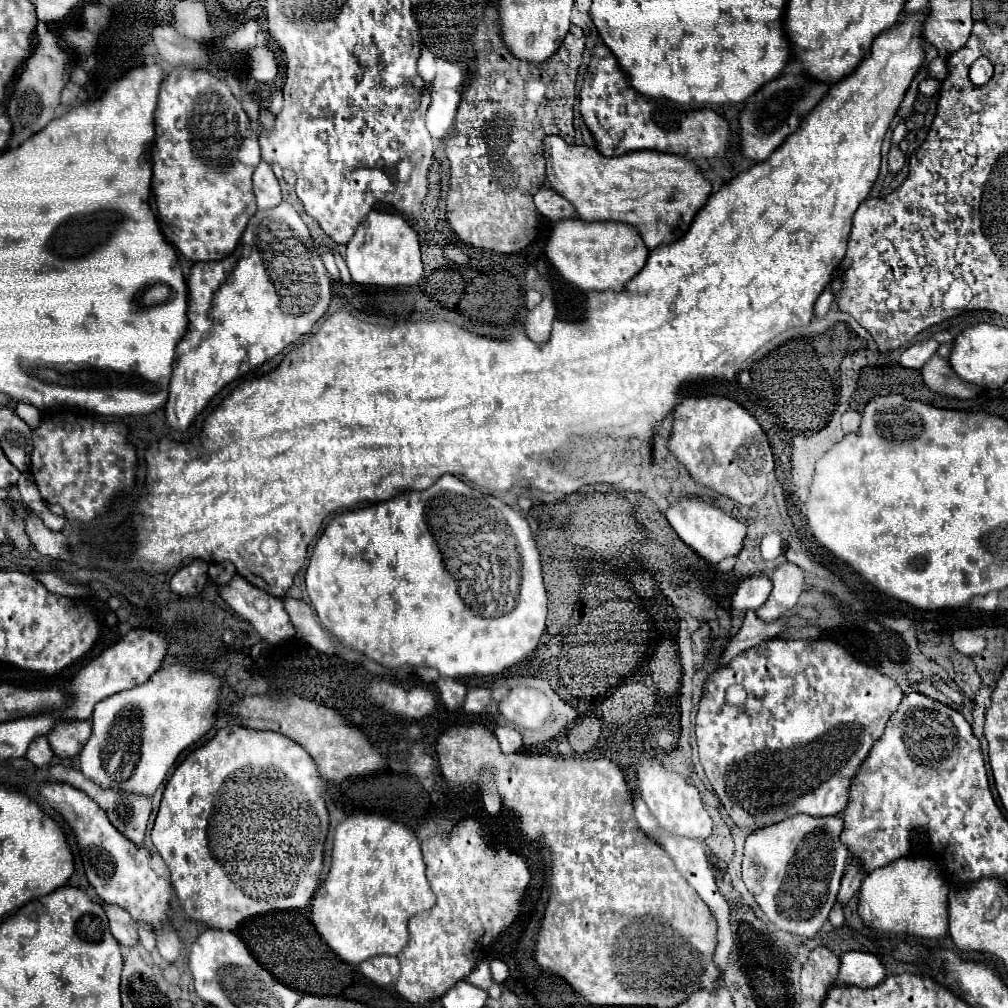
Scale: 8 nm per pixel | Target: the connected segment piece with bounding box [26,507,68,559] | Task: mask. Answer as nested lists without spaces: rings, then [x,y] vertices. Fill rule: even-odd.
[[[26,507],[26,511],[28,511],[26,529],[28,529],[30,541],[36,545],[36,549],[42,555],[46,555],[50,559],[62,559],[68,553],[66,537],[62,533],[56,533],[56,531],[50,531],[48,527],[44,527],[42,519],[32,509]]]

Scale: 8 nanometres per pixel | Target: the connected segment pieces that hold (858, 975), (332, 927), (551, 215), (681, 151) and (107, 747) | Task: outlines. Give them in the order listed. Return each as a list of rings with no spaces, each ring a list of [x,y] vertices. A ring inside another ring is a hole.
[[[846,951],[840,955],[840,969],[832,985],[844,985],[844,987],[874,987],[884,979],[884,965],[882,961],[864,951]]]
[[[382,815],[348,817],[336,829],[330,873],[312,899],[312,921],[316,931],[344,961],[350,963],[362,963],[372,955],[397,955],[408,943],[408,919],[436,903],[436,895],[432,893],[424,871],[420,843],[406,825]]]
[[[542,187],[536,195],[534,195],[534,203],[538,207],[538,211],[550,219],[550,221],[560,221],[560,219],[574,219],[578,213],[574,209],[574,205],[564,199],[562,195],[558,195],[554,189],[546,189]]]
[[[596,43],[592,59],[586,69],[586,81],[580,89],[580,115],[590,129],[598,153],[604,157],[620,157],[628,151],[654,149],[662,153],[680,155],[684,159],[696,157],[728,157],[728,123],[710,109],[682,111],[674,103],[654,103],[628,87],[616,57],[604,43]]]
[[[174,663],[172,667],[158,669],[146,683],[100,701],[92,713],[92,735],[80,751],[82,773],[100,783],[104,789],[132,791],[150,797],[166,779],[166,773],[174,765],[176,757],[186,747],[200,741],[216,723],[216,713],[220,709],[220,691],[222,681],[212,671],[190,669],[186,665]]]

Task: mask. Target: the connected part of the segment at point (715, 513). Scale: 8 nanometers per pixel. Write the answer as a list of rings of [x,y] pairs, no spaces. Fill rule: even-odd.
[[[682,497],[676,505],[672,505],[666,511],[666,519],[670,521],[670,525],[674,527],[674,531],[678,533],[678,537],[692,547],[706,563],[716,565],[726,557],[734,557],[740,555],[740,551],[744,549],[744,539],[746,539],[746,525],[738,523],[734,517],[728,517],[724,511],[720,511],[718,507],[704,503],[700,499],[690,499],[690,497]]]

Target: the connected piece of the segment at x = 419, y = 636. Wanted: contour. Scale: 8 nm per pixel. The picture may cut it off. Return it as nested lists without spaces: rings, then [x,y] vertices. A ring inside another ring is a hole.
[[[442,475],[432,489],[426,491],[412,491],[412,493],[400,493],[394,499],[388,499],[384,503],[374,503],[362,509],[354,509],[352,513],[340,513],[336,515],[328,527],[324,529],[322,537],[318,539],[310,565],[306,571],[306,591],[308,597],[318,613],[320,623],[344,645],[364,653],[372,661],[378,661],[386,667],[400,667],[400,665],[428,665],[436,667],[440,675],[452,677],[452,679],[468,679],[468,677],[488,677],[488,675],[500,675],[508,667],[520,663],[524,657],[528,657],[534,647],[538,645],[538,639],[542,637],[546,629],[546,613],[548,613],[548,597],[542,581],[542,569],[540,569],[540,553],[536,549],[536,541],[532,537],[530,525],[520,509],[514,509],[500,501],[494,495],[484,495],[466,483],[462,483],[454,475]]]

